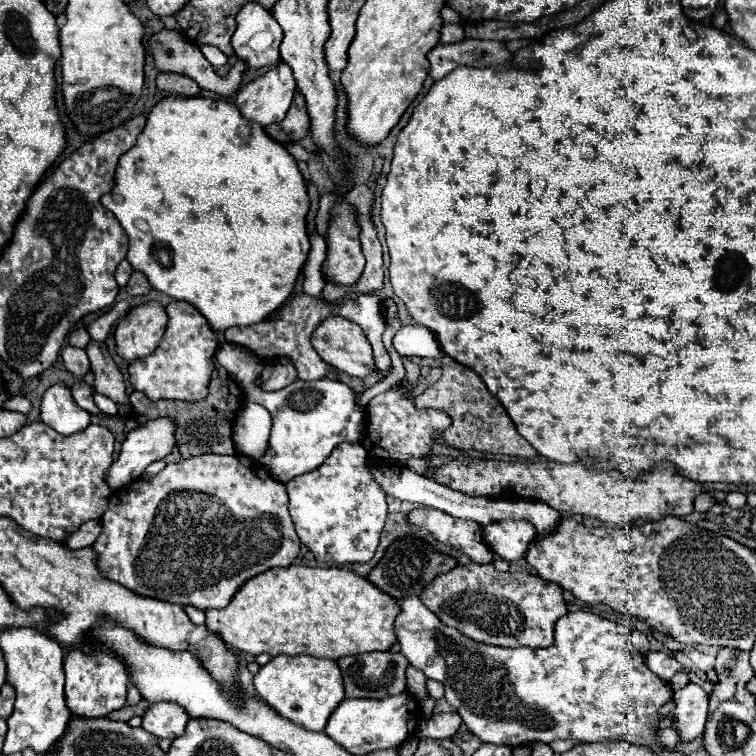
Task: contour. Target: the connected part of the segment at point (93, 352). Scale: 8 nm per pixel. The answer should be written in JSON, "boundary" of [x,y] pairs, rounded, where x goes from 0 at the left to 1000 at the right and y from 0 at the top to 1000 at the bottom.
{"boundary":[[[119,451],[114,467],[119,472],[122,491],[127,496],[124,517],[146,525],[151,533],[167,533],[169,522],[164,517],[164,501],[148,470],[143,467],[143,456],[135,451]]]}

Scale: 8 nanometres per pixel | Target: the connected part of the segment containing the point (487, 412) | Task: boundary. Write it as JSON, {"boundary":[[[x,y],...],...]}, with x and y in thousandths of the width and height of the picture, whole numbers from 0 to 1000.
{"boundary":[[[585,472],[585,499],[574,509],[569,509],[558,522],[550,525],[550,541],[582,541],[598,552],[593,567],[582,573],[587,589],[598,594],[632,594],[646,599],[667,599],[675,604],[709,604],[712,599],[704,589],[685,575],[677,554],[672,552],[664,533],[643,515],[640,504],[619,485],[603,480],[595,472]]]}

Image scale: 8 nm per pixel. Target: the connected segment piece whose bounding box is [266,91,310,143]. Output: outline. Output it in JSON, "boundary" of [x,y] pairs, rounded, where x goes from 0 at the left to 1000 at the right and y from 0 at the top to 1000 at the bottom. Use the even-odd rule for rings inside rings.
{"boundary":[[[392,120],[392,131],[386,144],[381,147],[378,157],[370,163],[360,163],[352,173],[360,184],[370,187],[370,189],[384,189],[384,187],[394,187],[405,179],[407,173],[407,152],[405,152],[405,142],[402,142],[402,128]]]}

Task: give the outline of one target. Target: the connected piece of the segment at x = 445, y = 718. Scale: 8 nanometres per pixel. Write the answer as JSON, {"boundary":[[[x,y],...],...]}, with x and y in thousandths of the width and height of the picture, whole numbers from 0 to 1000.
{"boundary":[[[577,943],[569,951],[558,951],[550,962],[553,975],[571,975],[571,978],[590,978],[601,975],[608,962],[608,946],[606,943]]]}

